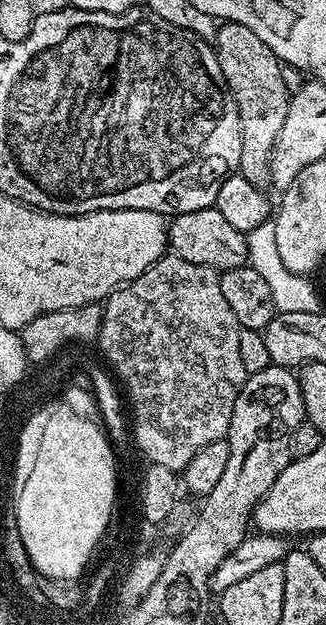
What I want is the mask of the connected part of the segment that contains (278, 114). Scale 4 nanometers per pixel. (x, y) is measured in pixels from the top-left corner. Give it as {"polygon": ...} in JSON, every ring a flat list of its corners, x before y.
{"polygon":[[223,22,215,30,212,46,216,53,216,61,220,61,220,73,224,73,226,78,226,90,236,101,236,109,240,113,240,165,238,171,252,185,262,189,270,183,270,172,268,164,270,153,274,150,276,141,280,137,280,129,284,129,284,117,288,117,288,105,292,89,284,81,282,76,283,64,274,56,272,49,248,29,248,25,239,23]]}

